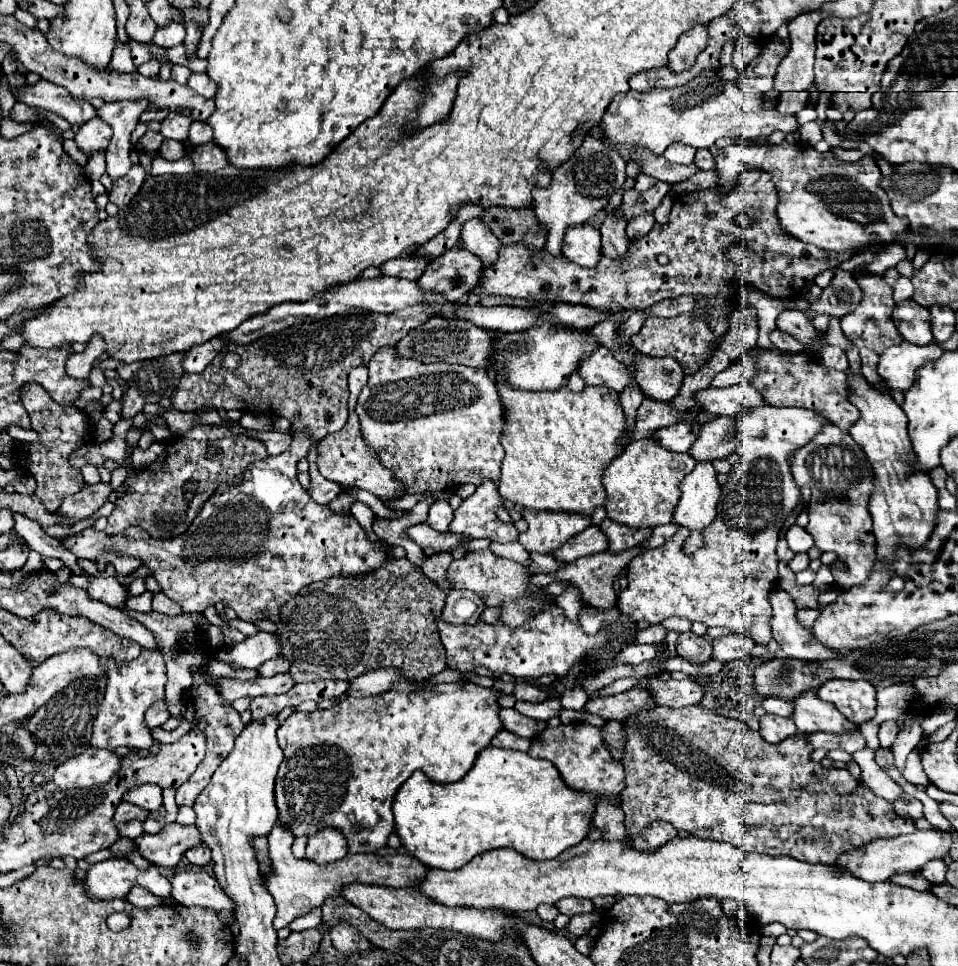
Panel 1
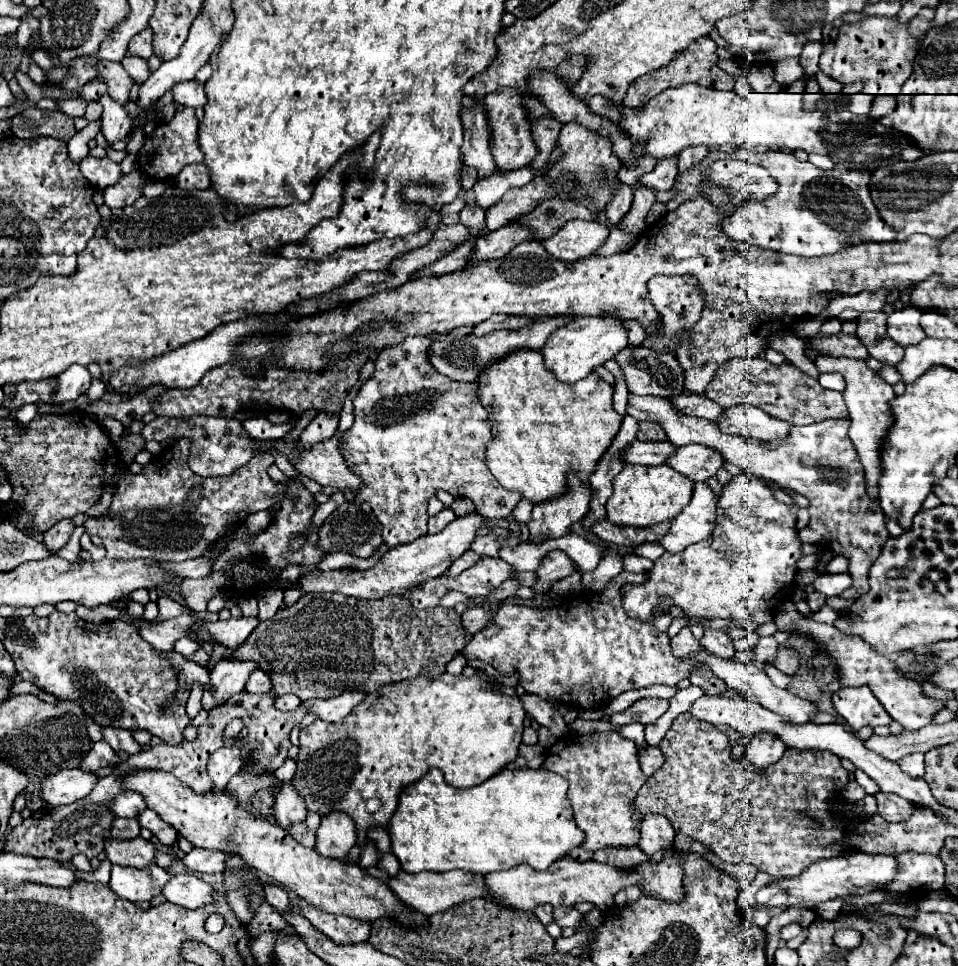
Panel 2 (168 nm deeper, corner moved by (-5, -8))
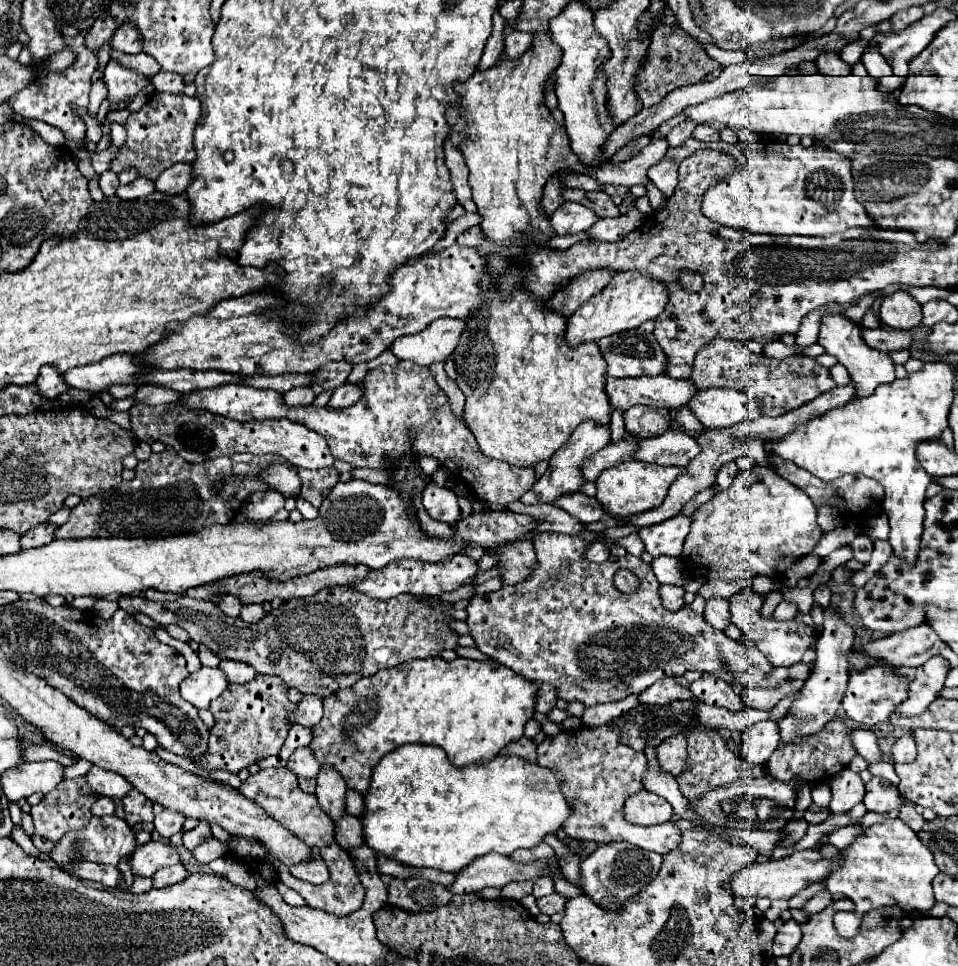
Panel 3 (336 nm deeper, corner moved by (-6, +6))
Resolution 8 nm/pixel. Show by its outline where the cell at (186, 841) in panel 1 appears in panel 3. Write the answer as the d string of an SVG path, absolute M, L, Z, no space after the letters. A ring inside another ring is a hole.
M103 816L103 818L93 818L89 826L85 826L85 830L69 832L47 856L57 864L69 860L95 860L95 862L117 866L123 858L133 854L135 848L137 848L137 840L131 826L117 816Z

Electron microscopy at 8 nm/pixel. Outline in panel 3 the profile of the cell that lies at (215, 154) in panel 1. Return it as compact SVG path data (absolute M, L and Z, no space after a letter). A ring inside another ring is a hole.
M181 162L181 164L173 164L169 170L165 170L155 180L155 188L165 194L181 194L187 190L191 180L193 180L193 166L189 162Z

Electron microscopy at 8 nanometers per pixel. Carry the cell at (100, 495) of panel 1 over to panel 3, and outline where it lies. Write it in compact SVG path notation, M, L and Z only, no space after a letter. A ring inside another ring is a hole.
M51 522L35 526L33 530L29 530L29 532L25 532L21 536L21 546L23 548L45 546L45 544L49 544L49 542L55 540L55 530L57 530L57 524L51 524Z

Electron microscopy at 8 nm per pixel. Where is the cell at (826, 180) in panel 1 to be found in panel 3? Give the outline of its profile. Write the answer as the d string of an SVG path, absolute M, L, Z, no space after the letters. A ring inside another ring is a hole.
M689 138L685 146L681 148L669 148L665 158L649 168L649 180L669 198L675 192L677 186L677 168L683 158L693 154L697 148L711 148L711 150L721 150L729 152L737 162L739 170L731 176L727 176L725 182L709 188L703 196L703 214L729 228L737 230L749 230L753 234L769 234L769 236L823 236L823 234L833 234L833 232L845 232L853 226L875 226L875 220L867 214L867 210L855 200L855 184L853 184L853 174L851 174L851 160L843 154L823 150L819 146L791 146L787 142L777 142L777 140L759 140L759 142L737 142L737 144L725 144L721 140L717 142L697 142Z

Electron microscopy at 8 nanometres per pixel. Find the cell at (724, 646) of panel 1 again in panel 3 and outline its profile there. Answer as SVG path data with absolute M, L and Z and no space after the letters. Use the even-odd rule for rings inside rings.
M711 598L705 606L705 620L715 630L725 630L731 624L731 612L729 612L729 600L725 598Z

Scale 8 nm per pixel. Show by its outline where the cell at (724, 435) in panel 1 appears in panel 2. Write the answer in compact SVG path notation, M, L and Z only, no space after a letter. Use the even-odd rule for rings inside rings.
M688 444L684 448L676 448L666 464L692 482L706 482L708 478L716 476L716 472L724 466L724 460L720 452L708 446Z

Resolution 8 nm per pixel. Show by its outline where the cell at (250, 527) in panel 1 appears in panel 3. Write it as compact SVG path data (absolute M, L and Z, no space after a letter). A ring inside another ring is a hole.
M345 384L337 390L333 390L333 396L329 400L327 406L331 408L345 408L345 406L351 406L353 402L357 402L357 398L361 398L361 384L353 386L353 384Z

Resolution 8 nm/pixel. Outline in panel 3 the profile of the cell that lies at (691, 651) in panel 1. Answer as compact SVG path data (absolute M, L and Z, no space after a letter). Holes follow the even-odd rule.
M703 674L699 680L695 680L691 686L691 692L695 698L709 702L709 704L717 704L723 706L731 712L739 712L743 710L743 702L741 696L735 694L733 686L721 678L715 678L711 674Z

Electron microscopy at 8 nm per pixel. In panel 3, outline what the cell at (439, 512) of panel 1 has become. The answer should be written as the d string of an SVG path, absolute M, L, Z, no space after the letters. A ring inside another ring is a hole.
M429 484L423 490L423 506L433 520L439 522L457 522L459 520L459 504L457 496L449 488L441 488L437 484Z

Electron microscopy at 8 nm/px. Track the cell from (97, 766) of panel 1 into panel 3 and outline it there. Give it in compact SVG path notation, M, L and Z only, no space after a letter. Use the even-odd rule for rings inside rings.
M53 760L45 762L25 762L17 770L7 770L1 776L1 786L5 790L5 796L11 802L17 802L19 798L27 798L35 792L51 792L57 788L59 782L65 780L63 774L65 766Z

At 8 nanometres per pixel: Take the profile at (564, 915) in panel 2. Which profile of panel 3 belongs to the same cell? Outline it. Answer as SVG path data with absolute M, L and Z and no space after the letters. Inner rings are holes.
M555 892L555 894L549 894L549 896L545 896L545 898L539 898L537 904L539 904L539 908L541 908L543 914L549 914L549 916L551 916L551 914L555 914L555 912L563 912L563 910L565 910L567 898Z

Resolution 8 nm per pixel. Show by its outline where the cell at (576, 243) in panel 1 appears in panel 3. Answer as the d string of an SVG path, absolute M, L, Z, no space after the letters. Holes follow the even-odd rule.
M563 202L549 218L549 224L557 236L569 236L589 230L597 220L599 216L593 210L585 208L583 204Z

